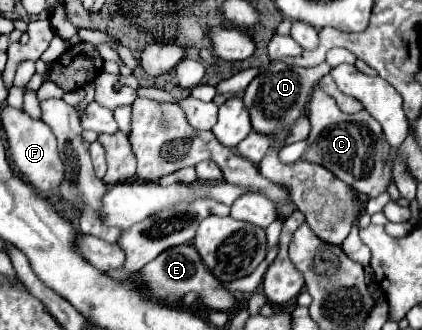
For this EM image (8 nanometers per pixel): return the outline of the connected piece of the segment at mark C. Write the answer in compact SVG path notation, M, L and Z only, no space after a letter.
M315 86L309 102L309 122L311 122L309 148L303 154L303 160L323 164L339 180L347 182L355 192L367 198L379 196L387 190L391 182L389 162L391 146L383 140L383 130L379 122L367 110L361 110L357 114L343 114L337 108L335 100L321 92L319 86Z

